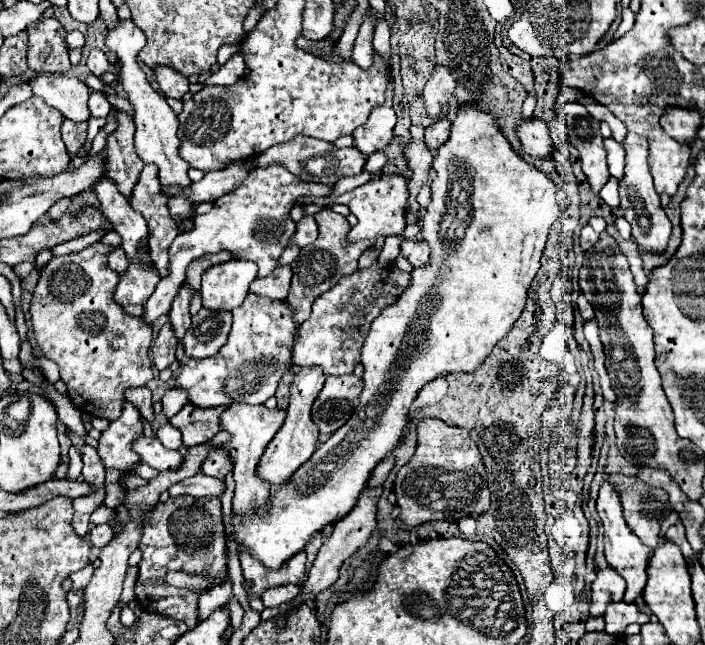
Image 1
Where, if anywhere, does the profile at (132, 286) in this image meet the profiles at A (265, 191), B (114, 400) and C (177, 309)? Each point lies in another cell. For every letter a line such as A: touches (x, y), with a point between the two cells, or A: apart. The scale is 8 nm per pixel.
A: touches (152, 292)
B: touches (114, 293)
C: apart

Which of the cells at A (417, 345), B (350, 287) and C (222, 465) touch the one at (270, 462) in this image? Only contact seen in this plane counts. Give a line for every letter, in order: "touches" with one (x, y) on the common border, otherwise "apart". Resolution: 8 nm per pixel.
A: touches (295, 470)
B: touches (312, 366)
C: apart

